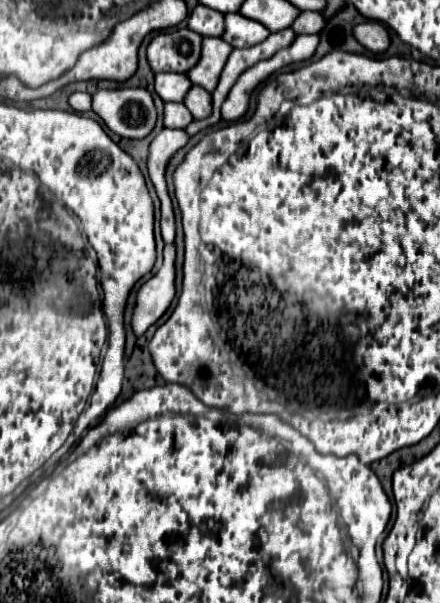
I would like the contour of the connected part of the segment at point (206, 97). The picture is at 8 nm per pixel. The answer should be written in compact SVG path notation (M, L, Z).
M192 86L192 90L188 90L188 98L184 100L184 104L196 120L204 120L212 114L212 94L200 86Z

